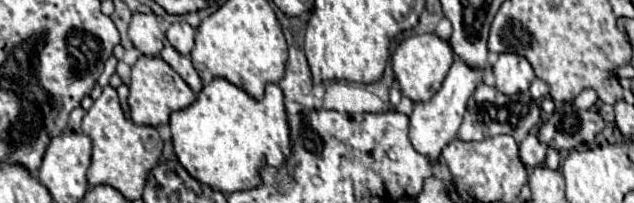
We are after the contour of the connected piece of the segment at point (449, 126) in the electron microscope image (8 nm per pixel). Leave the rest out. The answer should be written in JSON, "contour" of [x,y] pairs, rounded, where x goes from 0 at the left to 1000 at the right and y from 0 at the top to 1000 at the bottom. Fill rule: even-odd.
{"contour":[[[722,291],[713,310],[697,429],[688,448],[688,468],[678,498],[669,507],[653,507],[653,537],[647,557],[647,704],[656,724],[656,744],[662,744],[666,764],[675,764],[675,783],[694,783],[694,744],[700,724],[707,724],[707,704],[713,704],[713,685],[719,685],[722,626],[729,606],[729,567],[735,547],[735,498],[744,468],[744,448],[751,438],[751,419],[760,399],[763,360],[741,340],[738,320],[726,310]]]}

